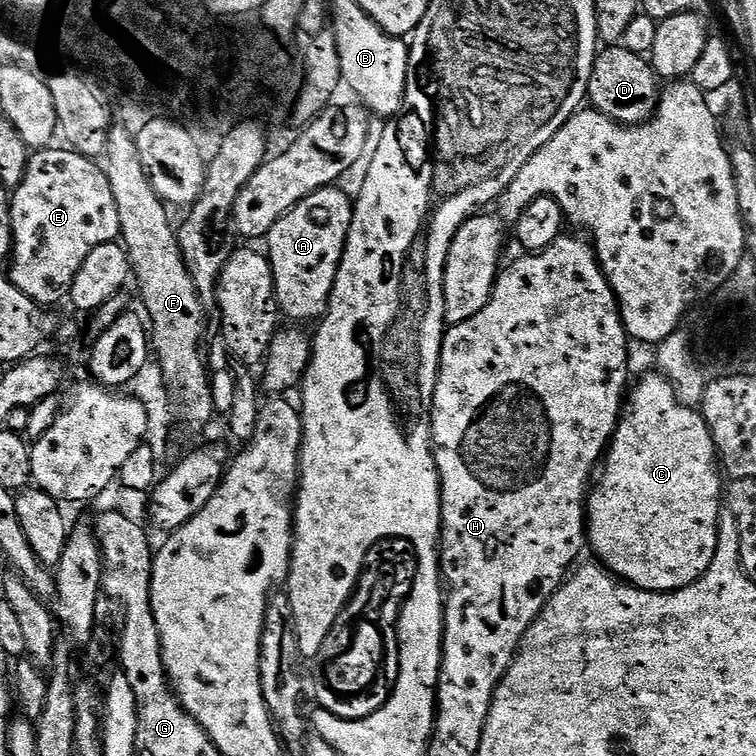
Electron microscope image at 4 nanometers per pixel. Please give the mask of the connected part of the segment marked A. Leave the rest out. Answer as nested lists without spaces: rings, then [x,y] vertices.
[[[340,186],[319,188],[310,194],[298,206],[294,206],[268,231],[266,237],[266,255],[272,263],[272,281],[276,287],[276,302],[281,313],[289,316],[289,321],[304,322],[323,317],[328,311],[328,300],[332,296],[332,287],[340,269],[340,259],[346,246],[348,231],[352,225],[353,197],[347,196]]]

